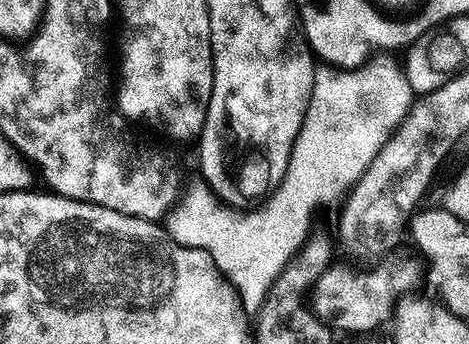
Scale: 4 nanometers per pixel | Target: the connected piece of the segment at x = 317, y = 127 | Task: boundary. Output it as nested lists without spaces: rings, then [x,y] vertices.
[[[399,62],[397,63],[378,63],[374,67],[367,68],[367,71],[361,72],[360,77],[356,73],[352,73],[345,76],[342,83],[336,83],[336,79],[320,79],[320,87],[314,87],[316,91],[316,99],[324,99],[324,87],[328,87],[328,99],[344,99],[344,107],[324,107],[324,103],[316,103],[316,99],[310,97],[310,105],[306,109],[306,117],[302,121],[302,129],[298,133],[298,137],[294,141],[292,146],[292,156],[288,162],[288,168],[286,173],[282,177],[279,187],[268,197],[267,201],[263,204],[262,209],[264,211],[257,210],[255,213],[235,213],[233,210],[225,207],[219,199],[213,195],[212,190],[208,187],[207,183],[203,181],[197,181],[193,185],[192,189],[188,193],[188,200],[183,203],[179,208],[180,216],[173,221],[172,224],[167,224],[166,230],[172,239],[178,245],[183,247],[193,247],[194,249],[202,249],[206,253],[210,253],[210,257],[214,261],[214,265],[218,265],[218,269],[224,274],[224,278],[232,284],[233,290],[236,291],[239,296],[241,306],[244,307],[245,312],[255,313],[259,311],[262,301],[266,297],[266,293],[272,285],[274,285],[276,278],[283,273],[284,268],[288,266],[293,260],[297,258],[298,252],[305,246],[306,240],[304,238],[308,235],[308,230],[312,227],[312,218],[316,215],[316,210],[319,207],[328,207],[331,203],[339,204],[341,200],[348,195],[352,190],[353,185],[362,177],[362,173],[366,173],[366,169],[370,165],[370,161],[374,161],[374,157],[378,157],[378,153],[382,149],[382,145],[386,145],[388,138],[395,133],[400,122],[402,122],[406,116],[408,116],[408,110],[411,109],[414,102],[414,92],[407,75],[404,74],[404,68]]]

